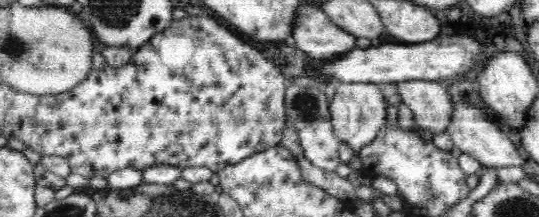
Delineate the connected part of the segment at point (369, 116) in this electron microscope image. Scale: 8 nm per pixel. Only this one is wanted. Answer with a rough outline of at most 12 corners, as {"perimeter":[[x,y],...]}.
{"perimeter":[[376,83],[338,86],[329,109],[336,139],[354,150],[348,165],[386,124]]}

